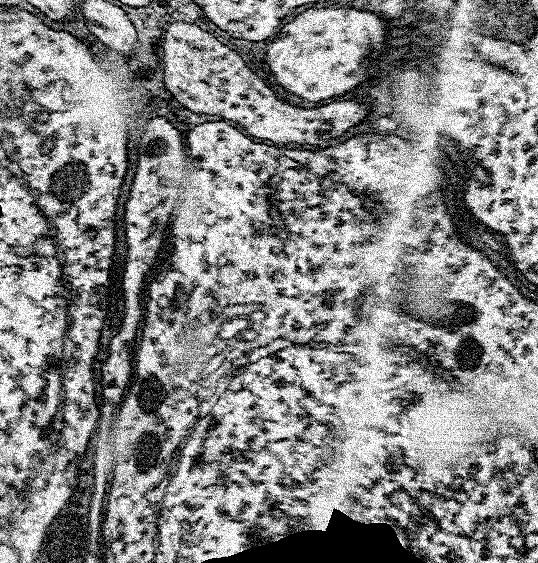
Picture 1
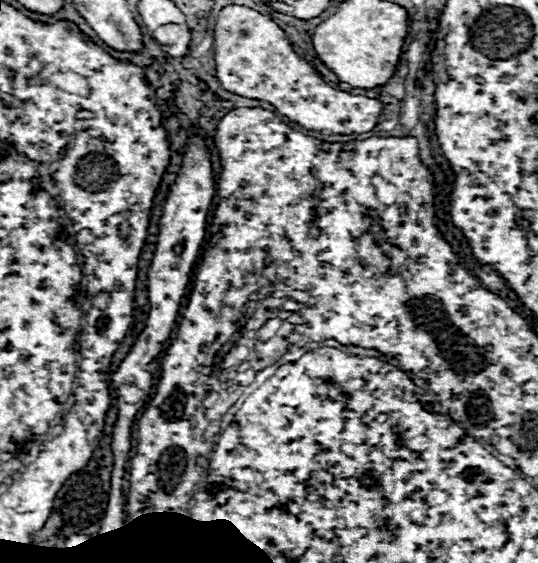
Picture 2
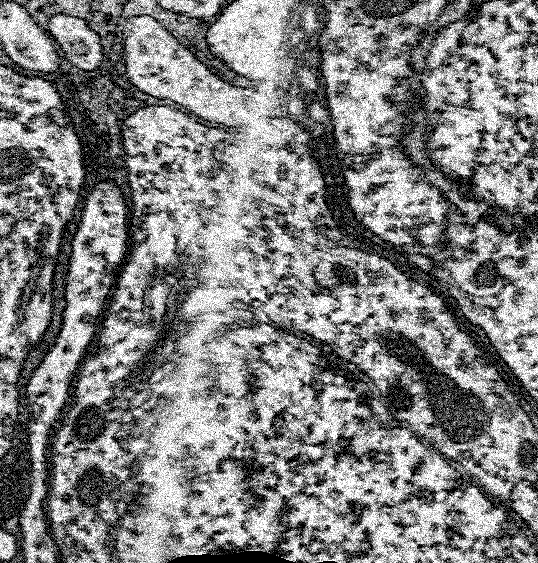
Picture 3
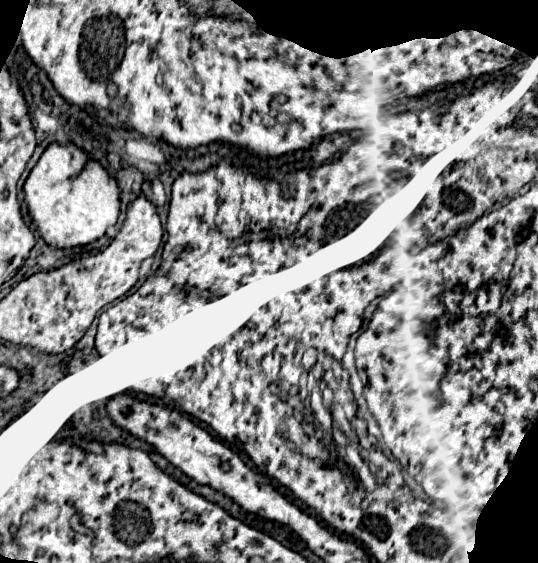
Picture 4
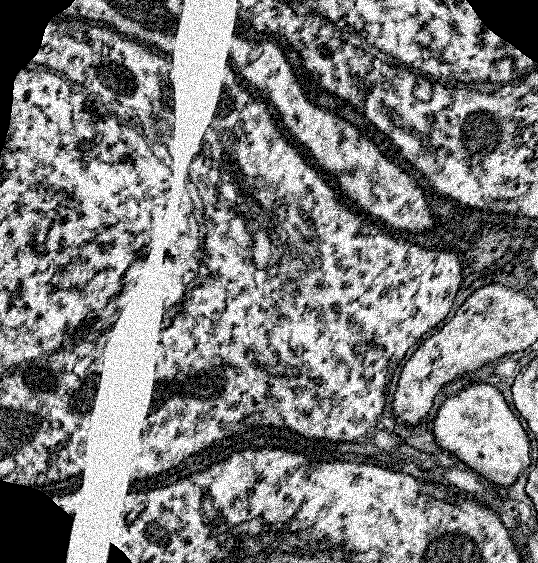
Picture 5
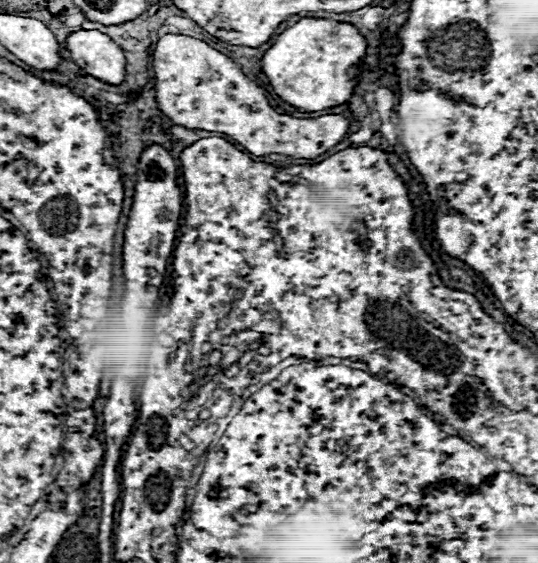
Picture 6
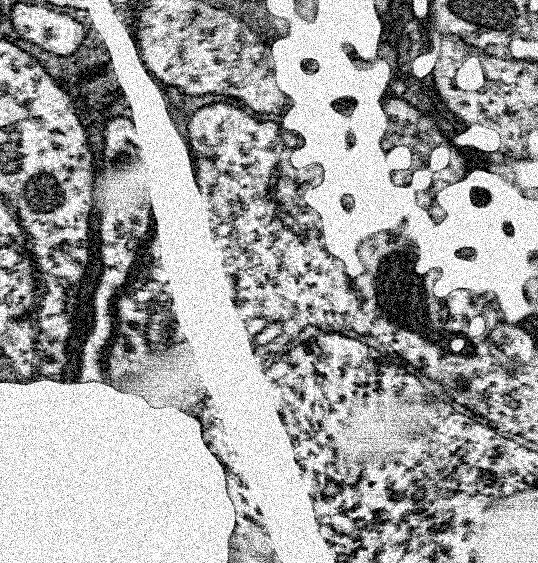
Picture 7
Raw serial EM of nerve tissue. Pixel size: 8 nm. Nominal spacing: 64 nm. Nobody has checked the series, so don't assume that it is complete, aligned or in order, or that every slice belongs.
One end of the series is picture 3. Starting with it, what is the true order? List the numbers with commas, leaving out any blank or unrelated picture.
3, 5, 2, 4, 6, 1, 7

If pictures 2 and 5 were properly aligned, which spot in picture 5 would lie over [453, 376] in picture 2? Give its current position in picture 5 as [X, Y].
[86, 373]

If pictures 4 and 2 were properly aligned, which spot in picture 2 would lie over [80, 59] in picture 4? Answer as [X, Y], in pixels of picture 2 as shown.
[492, 17]

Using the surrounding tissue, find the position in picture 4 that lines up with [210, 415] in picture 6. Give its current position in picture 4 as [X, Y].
[374, 462]

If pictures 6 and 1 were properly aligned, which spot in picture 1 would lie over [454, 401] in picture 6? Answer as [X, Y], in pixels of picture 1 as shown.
[455, 359]

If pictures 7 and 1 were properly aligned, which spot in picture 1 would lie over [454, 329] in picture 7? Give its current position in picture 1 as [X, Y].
[461, 300]

